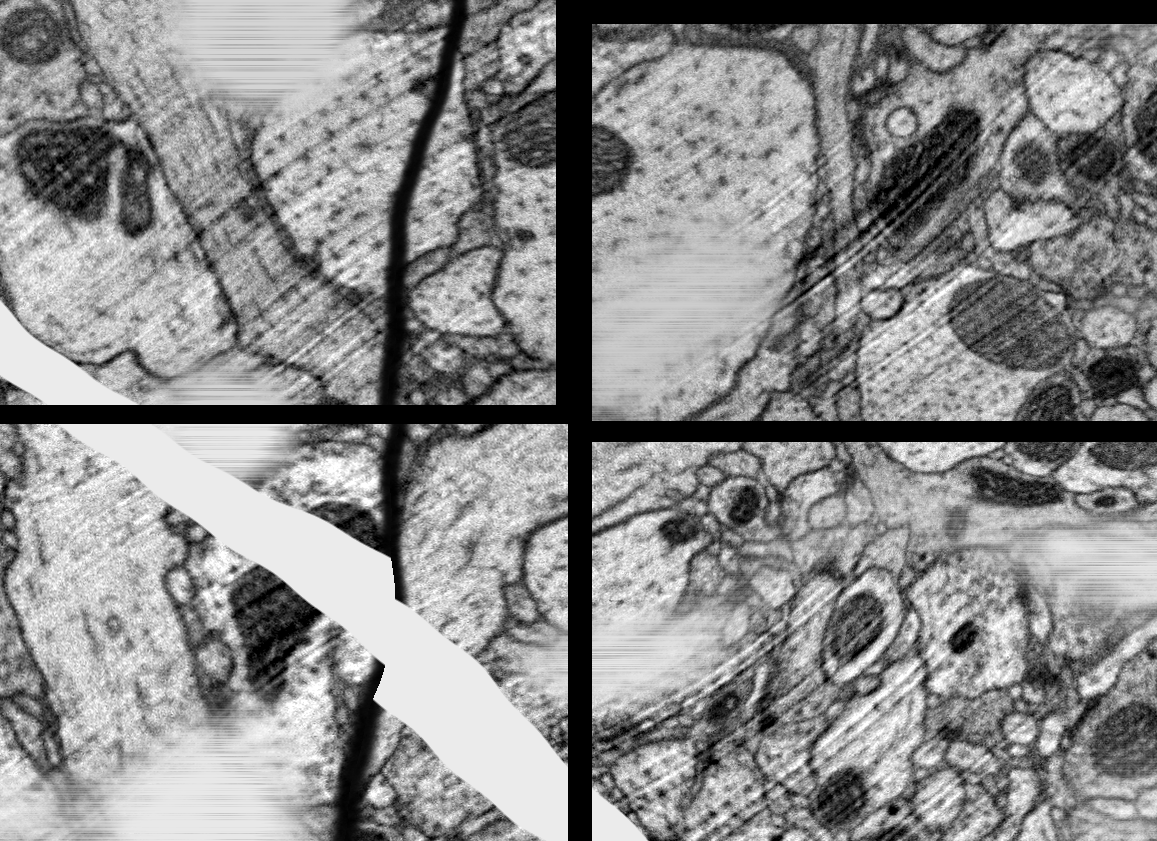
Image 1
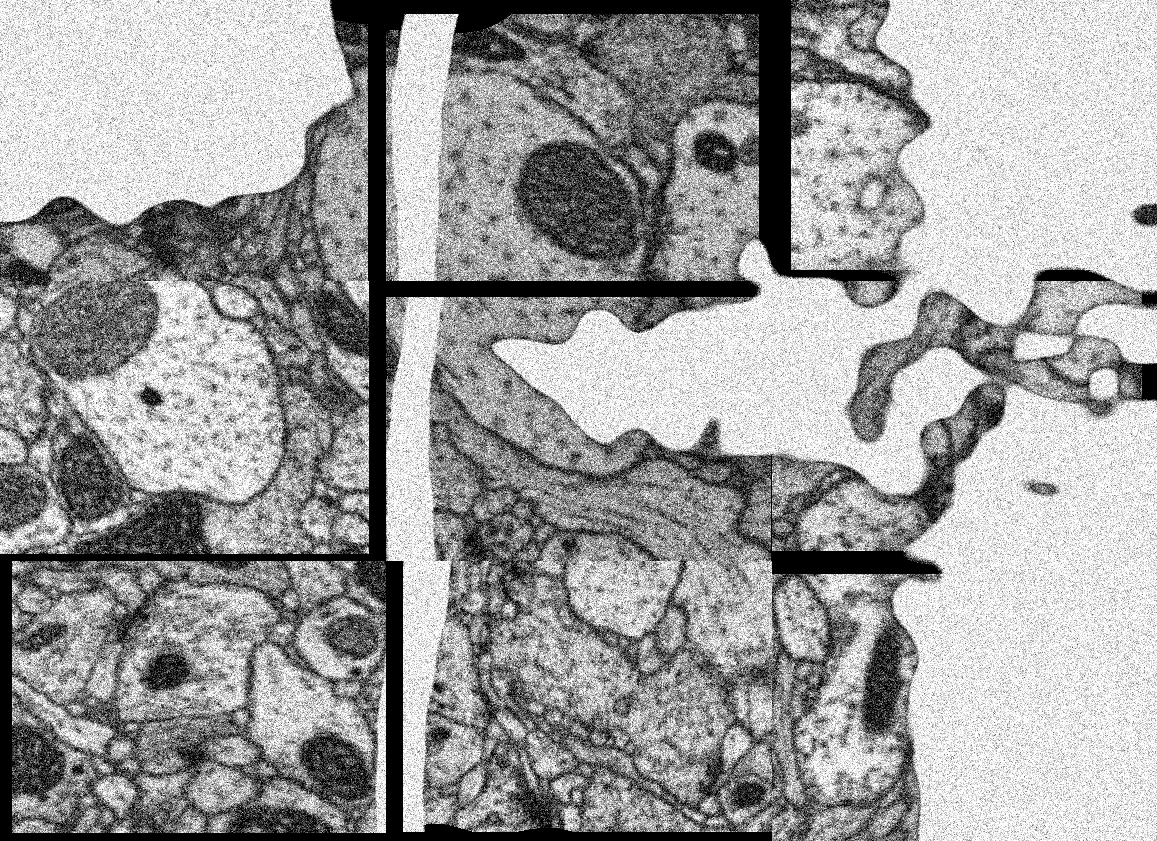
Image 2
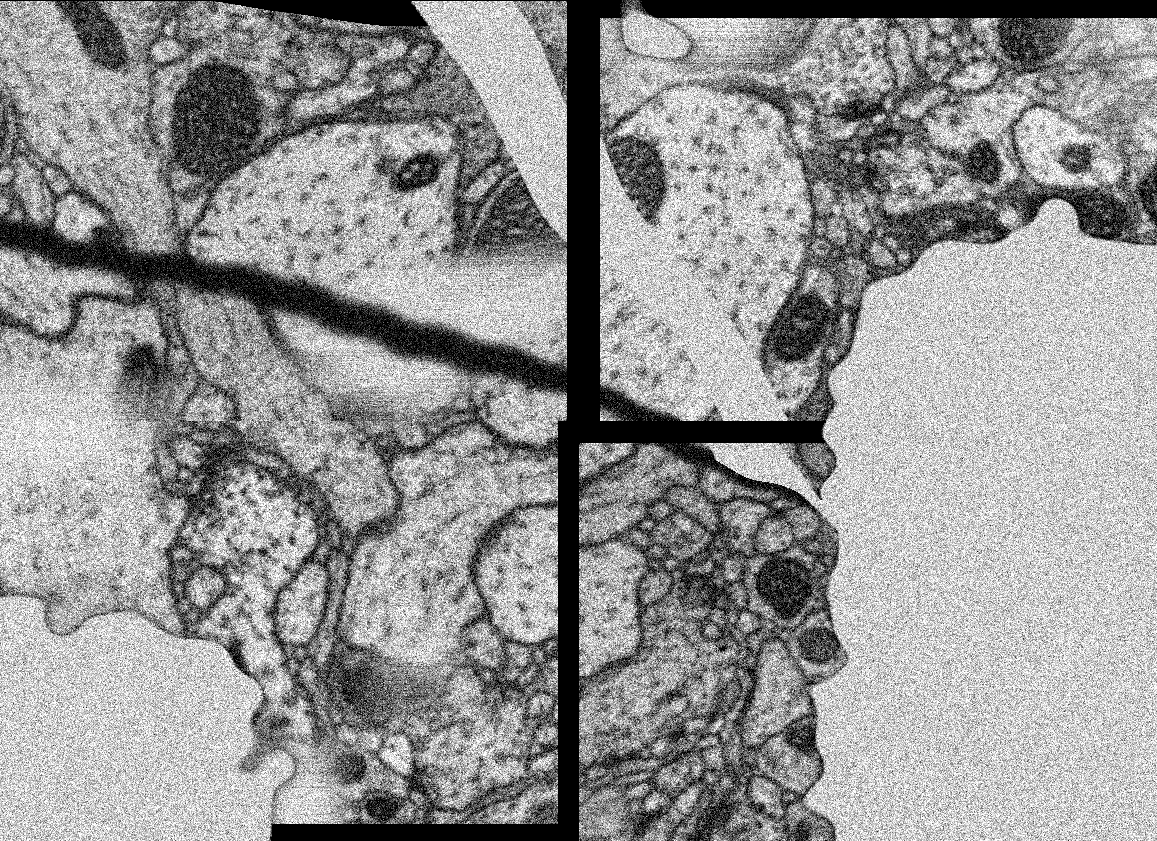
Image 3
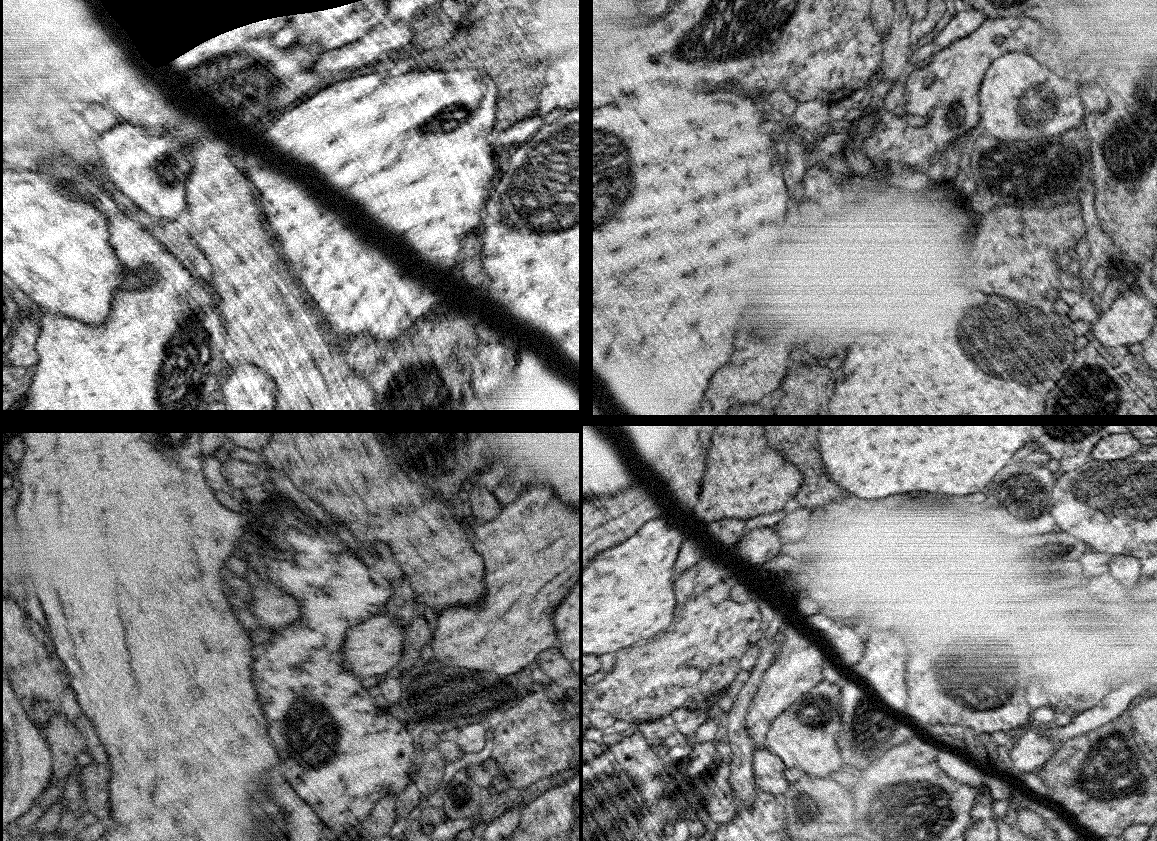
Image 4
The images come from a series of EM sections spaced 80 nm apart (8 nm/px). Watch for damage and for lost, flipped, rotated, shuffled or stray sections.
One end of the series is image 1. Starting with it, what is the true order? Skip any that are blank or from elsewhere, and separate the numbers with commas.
1, 2, 3, 4

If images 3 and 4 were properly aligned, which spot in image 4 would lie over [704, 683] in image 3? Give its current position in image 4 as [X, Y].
[720, 653]

